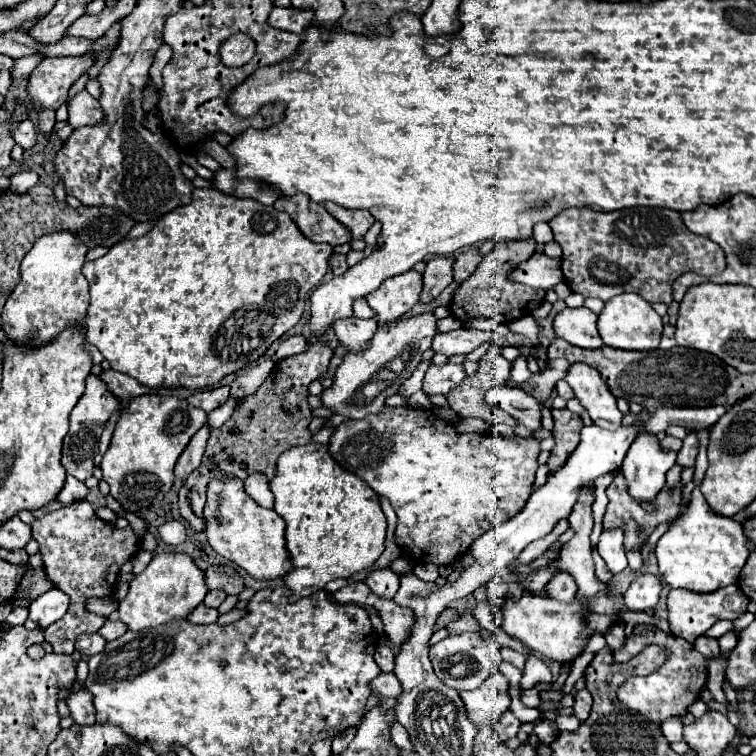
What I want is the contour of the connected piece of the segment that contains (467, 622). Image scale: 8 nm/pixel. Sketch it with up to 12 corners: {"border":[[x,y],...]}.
{"border":[[473,611],[462,614],[448,626],[452,634],[480,632],[482,626],[474,620]]}

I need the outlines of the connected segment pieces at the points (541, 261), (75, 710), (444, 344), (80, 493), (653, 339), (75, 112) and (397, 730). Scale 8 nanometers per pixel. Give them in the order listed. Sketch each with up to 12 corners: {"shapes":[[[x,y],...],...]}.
{"shapes":[[[540,252],[516,266],[508,278],[550,290],[564,280],[560,260]],[[80,688],[68,696],[76,724],[92,726],[92,694]],[[458,328],[436,334],[432,348],[440,354],[468,354],[492,332]],[[68,476],[56,500],[66,506],[88,496],[88,486]],[[638,294],[606,302],[598,332],[606,346],[656,350],[662,318]],[[82,90],[68,104],[72,128],[96,126],[104,110],[96,98]],[[394,722],[390,726],[392,742],[398,748],[412,750],[408,732]]]}

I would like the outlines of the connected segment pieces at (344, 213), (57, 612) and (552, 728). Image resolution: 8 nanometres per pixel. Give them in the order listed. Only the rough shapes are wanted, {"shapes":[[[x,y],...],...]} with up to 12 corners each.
{"shapes":[[[334,202],[324,206],[338,222],[362,238],[374,224],[364,208],[342,208]],[[52,588],[32,600],[30,620],[48,628],[68,610],[70,598]],[[550,720],[536,724],[534,734],[540,742],[552,744],[558,736]]]}

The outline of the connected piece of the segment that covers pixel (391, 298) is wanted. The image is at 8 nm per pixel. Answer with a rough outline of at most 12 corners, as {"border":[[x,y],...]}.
{"border":[[422,274],[392,276],[366,296],[376,322],[398,320],[420,300]]}

